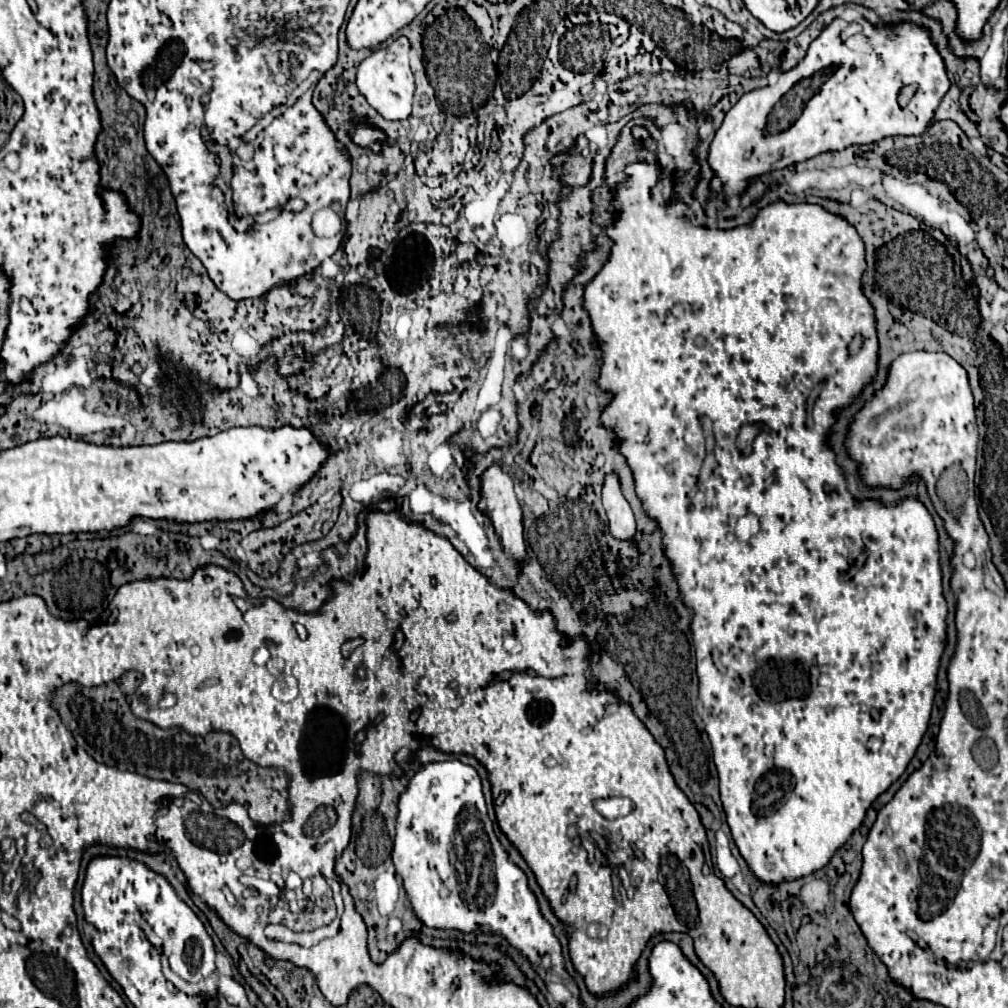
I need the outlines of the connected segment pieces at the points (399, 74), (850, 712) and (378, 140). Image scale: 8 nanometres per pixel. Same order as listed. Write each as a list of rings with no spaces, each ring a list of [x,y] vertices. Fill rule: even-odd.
[[[397,37],[389,47],[373,51],[357,68],[356,81],[359,92],[383,119],[407,119],[415,93],[415,77],[409,65],[409,41]]]
[[[633,125],[633,127],[631,127],[631,135],[633,135],[633,139],[635,139],[635,143],[637,143],[637,145],[639,145],[639,147],[641,147],[641,153],[639,153],[639,161],[633,161],[633,163],[627,163],[627,165],[625,165],[625,175],[627,175],[627,177],[625,177],[625,181],[623,181],[623,183],[621,183],[621,185],[617,185],[617,187],[615,187],[615,189],[609,189],[609,209],[607,209],[607,211],[609,211],[609,213],[611,213],[611,215],[613,215],[613,221],[611,221],[611,225],[609,225],[609,227],[607,227],[607,237],[609,237],[609,239],[613,239],[613,247],[611,247],[611,253],[609,253],[609,257],[607,257],[607,263],[605,263],[605,265],[603,265],[603,267],[601,267],[601,271],[599,271],[599,273],[597,273],[597,275],[595,275],[595,277],[593,277],[593,279],[591,279],[591,281],[589,281],[589,283],[587,283],[587,285],[585,285],[585,289],[583,289],[583,309],[585,309],[585,311],[587,311],[587,315],[589,315],[589,319],[591,319],[591,329],[593,329],[593,335],[595,335],[595,339],[597,339],[597,349],[599,349],[599,351],[601,351],[601,361],[603,361],[603,363],[601,363],[601,369],[599,369],[599,379],[597,379],[597,383],[599,383],[599,387],[601,387],[601,389],[603,389],[603,391],[609,391],[609,393],[611,393],[611,395],[613,395],[613,397],[611,397],[611,403],[609,403],[609,405],[607,405],[607,407],[605,407],[605,409],[603,409],[603,411],[601,411],[601,417],[599,417],[599,421],[601,421],[601,427],[603,427],[603,429],[609,429],[609,431],[611,431],[611,433],[613,433],[613,435],[615,435],[615,439],[613,439],[613,445],[615,445],[615,447],[617,447],[617,451],[619,451],[619,453],[621,453],[621,455],[623,455],[623,457],[625,457],[625,461],[627,461],[627,467],[629,467],[629,469],[631,469],[631,473],[633,473],[633,479],[635,479],[635,493],[637,493],[637,497],[639,497],[639,501],[641,501],[641,505],[643,505],[643,511],[645,511],[645,513],[647,513],[647,515],[649,515],[649,517],[651,517],[651,519],[653,519],[653,521],[655,521],[655,523],[657,523],[657,527],[659,527],[659,529],[661,529],[661,533],[663,533],[663,547],[665,547],[665,551],[663,551],[663,555],[665,555],[665,557],[667,557],[667,561],[669,561],[669,563],[671,563],[671,571],[673,571],[673,575],[675,575],[675,581],[677,581],[677,585],[679,585],[679,591],[681,591],[681,599],[683,599],[683,605],[685,605],[685,607],[689,607],[689,609],[691,609],[691,611],[693,611],[693,619],[691,619],[691,633],[693,633],[693,649],[695,649],[695,657],[697,657],[697,677],[699,677],[699,699],[701,699],[701,703],[703,703],[703,713],[701,713],[701,717],[703,717],[703,723],[705,723],[705,731],[707,731],[707,735],[709,735],[709,741],[711,741],[711,747],[713,747],[713,761],[715,761],[715,767],[717,767],[717,773],[719,773],[719,789],[721,789],[721,803],[723,803],[723,809],[725,809],[725,815],[727,815],[727,823],[729,823],[729,827],[731,827],[731,835],[733,835],[733,839],[735,839],[735,843],[737,843],[737,847],[739,847],[739,851],[741,851],[741,855],[743,855],[743,859],[745,859],[745,861],[747,861],[747,865],[749,865],[749,869],[751,869],[751,871],[753,871],[753,875],[755,875],[755,877],[759,877],[759,879],[761,879],[761,881],[793,881],[793,879],[799,879],[799,877],[805,877],[805,875],[811,875],[811,873],[815,873],[815,871],[819,871],[819,869],[821,869],[821,867],[825,867],[825,865],[827,865],[827,863],[829,863],[829,859],[831,859],[831,857],[833,857],[833,853],[835,853],[835,851],[837,851],[837,849],[839,849],[839,847],[841,847],[841,845],[845,845],[845,843],[847,843],[847,839],[849,839],[849,837],[851,837],[851,833],[853,833],[853,831],[855,831],[855,829],[857,829],[857,827],[859,827],[859,825],[861,825],[861,823],[863,823],[863,819],[865,819],[865,813],[867,813],[867,809],[869,809],[869,807],[871,807],[871,803],[873,803],[873,801],[875,801],[875,799],[877,799],[877,797],[879,797],[879,795],[881,795],[881,793],[883,793],[883,791],[885,791],[885,789],[887,789],[887,787],[889,787],[889,785],[891,785],[891,783],[893,783],[893,781],[897,781],[897,779],[899,779],[899,775],[901,775],[901,773],[903,773],[903,771],[905,771],[905,769],[907,769],[907,765],[909,765],[909,761],[911,761],[911,757],[913,757],[913,755],[915,755],[915,751],[917,751],[917,747],[919,747],[919,743],[921,743],[921,737],[923,737],[923,733],[925,733],[925,731],[927,731],[927,725],[929,725],[929,715],[931,715],[931,705],[933,705],[933,697],[935,697],[935,683],[937,683],[937,669],[939,669],[939,661],[941,661],[941,655],[943,655],[943,649],[945,649],[945,637],[947,637],[947,621],[945,621],[945,619],[947,619],[947,601],[945,601],[945,597],[943,597],[943,583],[941,583],[941,579],[943,579],[943,575],[941,575],[941,563],[939,563],[939,533],[937,533],[937,527],[935,527],[935,521],[933,521],[933,517],[931,517],[931,513],[929,513],[929,511],[927,511],[927,507],[925,507],[925,505],[923,505],[923,503],[921,503],[921,501],[919,501],[919,499],[917,499],[917,497],[903,497],[903,499],[901,499],[901,501],[899,501],[899,503],[897,503],[897,505],[893,505],[893,507],[887,507],[887,505],[883,505],[883,503],[881,503],[881,501],[877,501],[877,499],[865,499],[865,501],[857,501],[857,499],[855,499],[855,497],[853,497],[853,495],[851,495],[851,493],[849,493],[849,489],[847,489],[847,479],[845,479],[845,475],[843,475],[843,469],[841,469],[841,465],[839,465],[839,463],[837,463],[837,457],[835,457],[835,453],[833,453],[833,451],[831,451],[831,449],[829,449],[829,447],[827,447],[827,439],[829,439],[829,435],[831,435],[831,429],[833,429],[833,423],[835,423],[835,411],[837,411],[837,409],[841,409],[841,407],[847,407],[847,405],[851,405],[851,403],[853,403],[853,401],[855,401],[855,399],[857,399],[857,397],[859,397],[859,395],[861,395],[861,391],[863,391],[863,389],[865,389],[865,387],[867,387],[867,385],[871,385],[871,383],[873,383],[873,381],[875,381],[875,375],[877,375],[877,369],[879,369],[879,365],[877,365],[877,353],[879,353],[879,341],[877,341],[877,321],[875,321],[875,309],[873,309],[873,305],[871,305],[871,303],[869,303],[869,299],[867,299],[867,297],[865,297],[865,293],[863,293],[863,281],[861,281],[861,279],[863,279],[863,273],[865,273],[865,269],[867,269],[867,263],[865,263],[865,245],[863,245],[863,241],[861,241],[861,237],[859,237],[859,233],[855,233],[855,227],[853,227],[853,225],[851,225],[851,223],[849,223],[849,221],[847,221],[847,219],[845,219],[845,217],[841,217],[841,215],[833,215],[833,213],[829,213],[829,211],[827,211],[827,209],[823,209],[823,207],[821,207],[821,205],[813,205],[813,203],[785,203],[785,201],[775,201],[775,203],[771,203],[771,205],[767,205],[767,207],[763,207],[763,209],[759,209],[759,213],[757,213],[757,215],[755,215],[755,217],[753,217],[753,221],[751,221],[751,223],[747,223],[747,225],[737,225],[737,227],[733,227],[733,229],[709,229],[709,227],[701,227],[701,225],[697,225],[697,223],[695,223],[695,221],[693,221],[693,215],[691,215],[691,211],[689,211],[689,207],[687,207],[687,205],[685,205],[685,203],[683,203],[683,201],[681,201],[681,199],[679,199],[679,197],[675,197],[675,195],[673,195],[673,197],[671,197],[671,199],[669,199],[669,201],[667,201],[667,203],[657,203],[657,201],[655,201],[655,199],[653,199],[653,191],[655,191],[655,187],[657,187],[657,183],[659,183],[659,175],[661,175],[661,165],[659,165],[659,161],[657,161],[657,157],[655,157],[655,141],[653,141],[653,139],[651,139],[651,135],[649,135],[649,131],[647,131],[647,127],[643,127],[643,125]],[[699,415],[709,415],[709,417],[711,417],[711,419],[713,419],[713,421],[715,421],[715,425],[713,425],[713,427],[715,427],[715,443],[717,443],[717,445],[715,445],[715,457],[717,457],[717,461],[719,461],[719,465],[717,465],[717,467],[715,467],[715,471],[713,471],[713,473],[711,473],[711,477],[709,477],[709,479],[707,479],[707,481],[699,481],[699,469],[701,469],[701,463],[703,463],[703,459],[705,459],[705,435],[703,435],[703,431],[701,431],[701,425],[699,425]],[[745,423],[761,423],[761,433],[759,433],[759,435],[757,435],[757,437],[755,437],[755,441],[753,441],[753,453],[751,453],[751,455],[747,455],[747,457],[741,457],[741,455],[739,455],[739,451],[737,451],[737,445],[735,445],[735,441],[737,441],[737,435],[739,435],[739,429],[741,429],[741,425],[745,425]],[[747,513],[753,513],[753,515],[757,515],[757,517],[759,517],[759,525],[761,525],[761,529],[759,529],[759,533],[757,533],[757,535],[755,535],[755,537],[751,537],[751,539],[749,539],[749,541],[745,541],[745,543],[743,543],[743,541],[737,541],[737,537],[735,537],[735,535],[733,535],[733,521],[737,521],[737,519],[739,519],[739,517],[743,517],[743,515],[747,515]],[[859,553],[865,553],[865,561],[863,561],[863,565],[861,565],[861,569],[857,569],[857,559],[859,559]],[[767,657],[803,657],[803,661],[807,661],[807,665],[811,665],[811,687],[809,687],[809,671],[807,671],[807,667],[805,667],[805,663],[803,663],[803,661],[799,661],[799,659],[797,659],[797,661],[779,661],[779,659],[771,659],[771,661],[767,661]],[[751,673],[755,673],[755,675],[753,675],[753,683],[755,683],[755,687],[757,687],[757,691],[759,691],[759,695],[761,695],[761,697],[763,697],[763,699],[767,699],[767,701],[763,701],[763,699],[761,699],[761,697],[759,697],[759,695],[757,695],[757,693],[755,693],[755,689],[751,689]],[[795,697],[797,697],[797,699],[799,699],[799,697],[801,697],[801,699],[803,699],[803,697],[807,697],[807,701],[783,701],[783,699],[795,699]],[[789,791],[791,791],[791,793],[795,793],[795,795],[799,795],[799,797],[781,797],[781,795],[785,795],[785,793],[789,793]]]
[[[357,125],[355,129],[355,141],[363,147],[369,147],[373,149],[375,153],[381,153],[383,151],[383,133],[381,131],[371,131],[369,127],[365,125]]]

